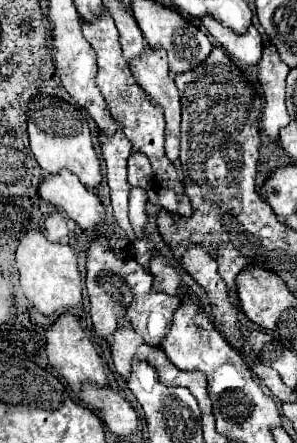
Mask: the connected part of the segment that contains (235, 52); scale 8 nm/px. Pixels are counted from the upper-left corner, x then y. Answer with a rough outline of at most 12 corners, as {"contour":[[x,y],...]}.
{"contour":[[211,16],[201,22],[229,58],[259,64],[263,38],[255,26],[239,36]]}

